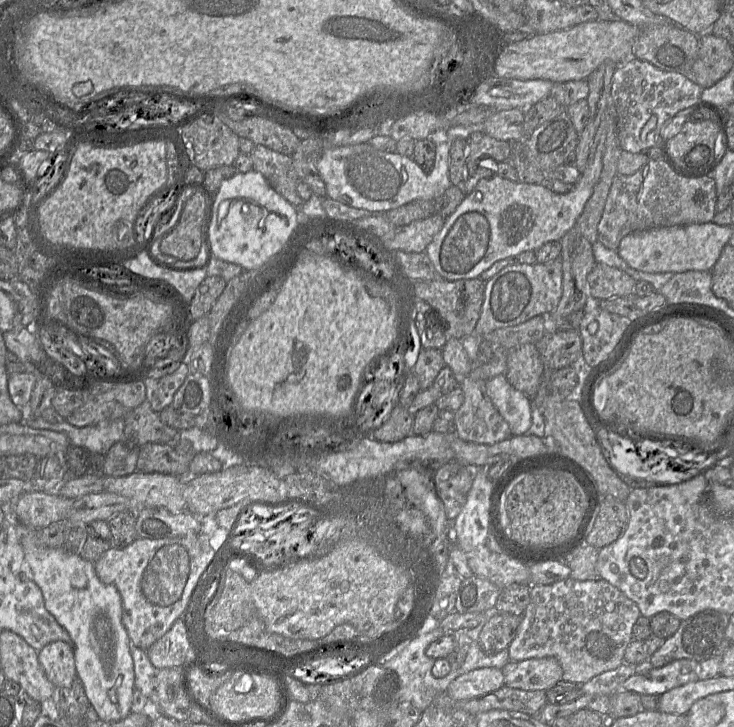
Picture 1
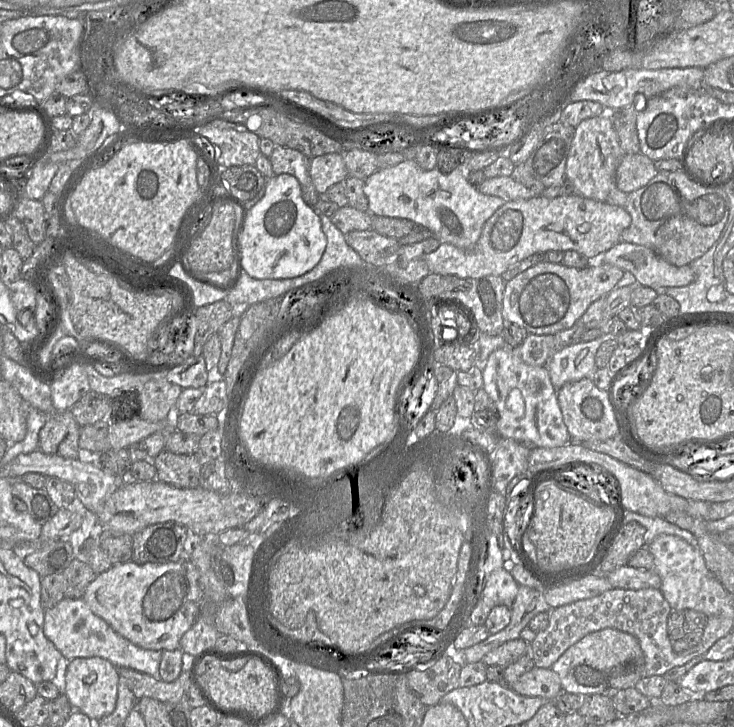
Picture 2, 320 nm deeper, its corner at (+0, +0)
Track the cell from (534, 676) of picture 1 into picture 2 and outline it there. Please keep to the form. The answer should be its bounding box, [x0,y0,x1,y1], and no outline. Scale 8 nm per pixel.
[551,628,645,695]

